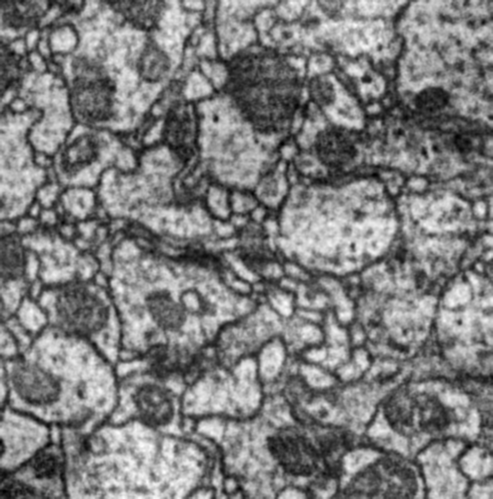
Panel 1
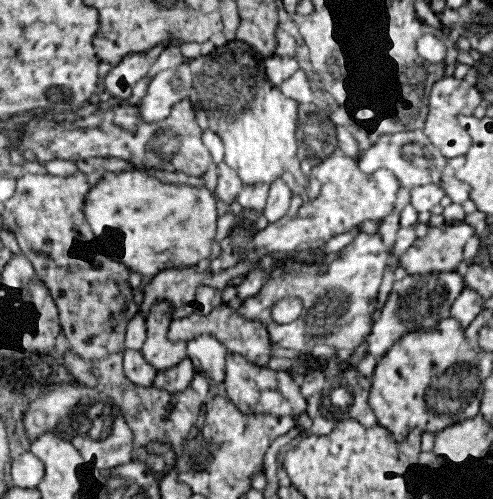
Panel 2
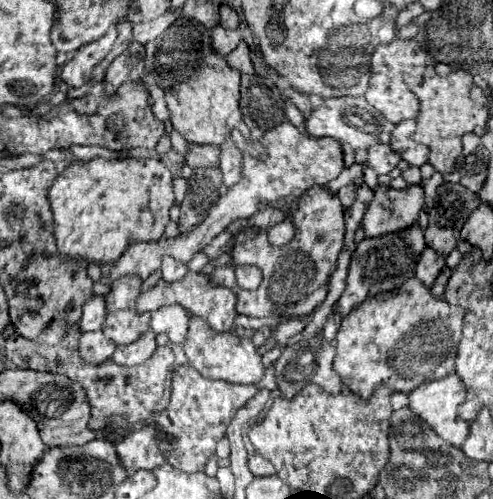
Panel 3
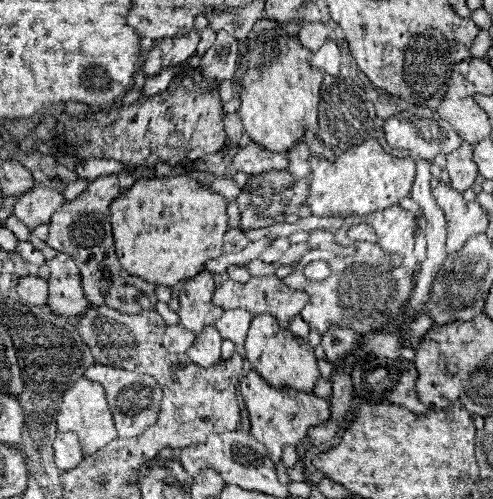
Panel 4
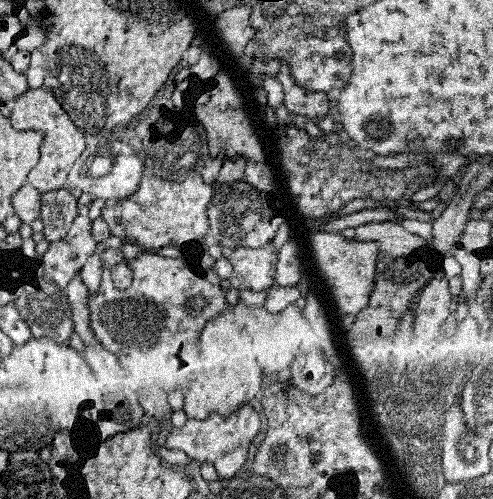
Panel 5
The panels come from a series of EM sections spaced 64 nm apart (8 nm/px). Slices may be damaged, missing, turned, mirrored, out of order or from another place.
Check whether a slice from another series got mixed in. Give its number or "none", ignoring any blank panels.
none

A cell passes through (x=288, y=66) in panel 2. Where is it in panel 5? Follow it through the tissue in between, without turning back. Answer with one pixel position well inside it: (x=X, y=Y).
(x=206, y=68)

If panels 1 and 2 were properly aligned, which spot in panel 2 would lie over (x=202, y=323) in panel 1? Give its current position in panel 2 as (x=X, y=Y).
(x=283, y=327)

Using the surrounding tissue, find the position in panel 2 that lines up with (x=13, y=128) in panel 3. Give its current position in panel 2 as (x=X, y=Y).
(x=45, y=133)

